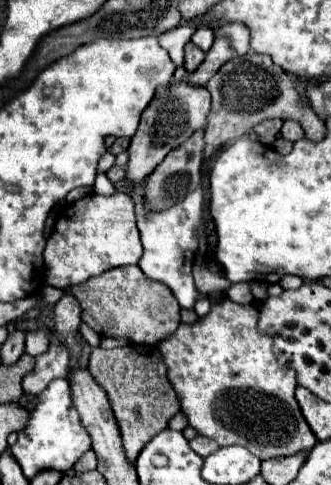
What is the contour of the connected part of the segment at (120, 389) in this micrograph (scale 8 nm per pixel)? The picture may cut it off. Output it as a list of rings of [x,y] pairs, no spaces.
[[[125,345],[115,349],[95,347],[91,351],[87,369],[95,377],[97,385],[107,393],[121,431],[127,461],[135,463],[139,451],[167,427],[175,413],[181,411],[177,393],[167,379],[167,367],[163,363],[161,351],[149,345]]]

